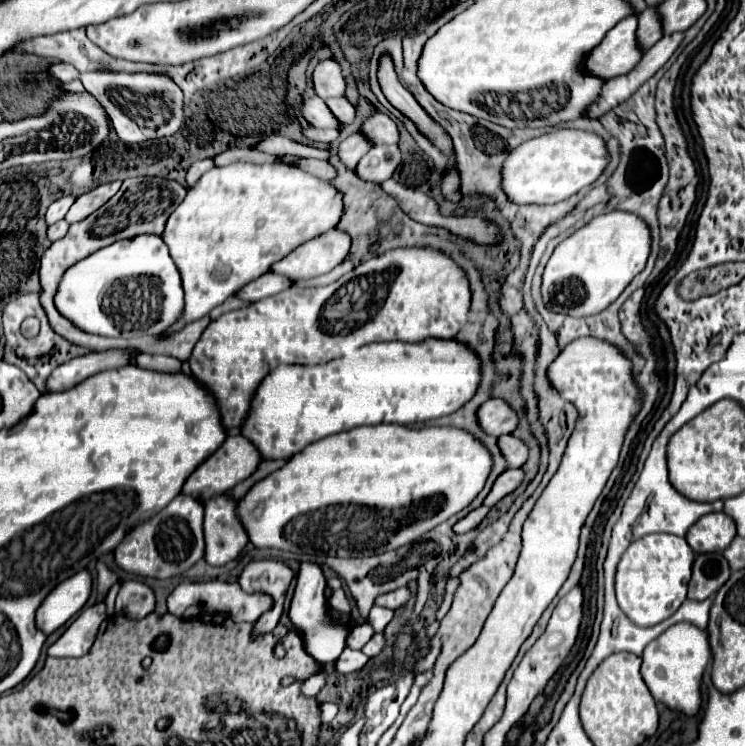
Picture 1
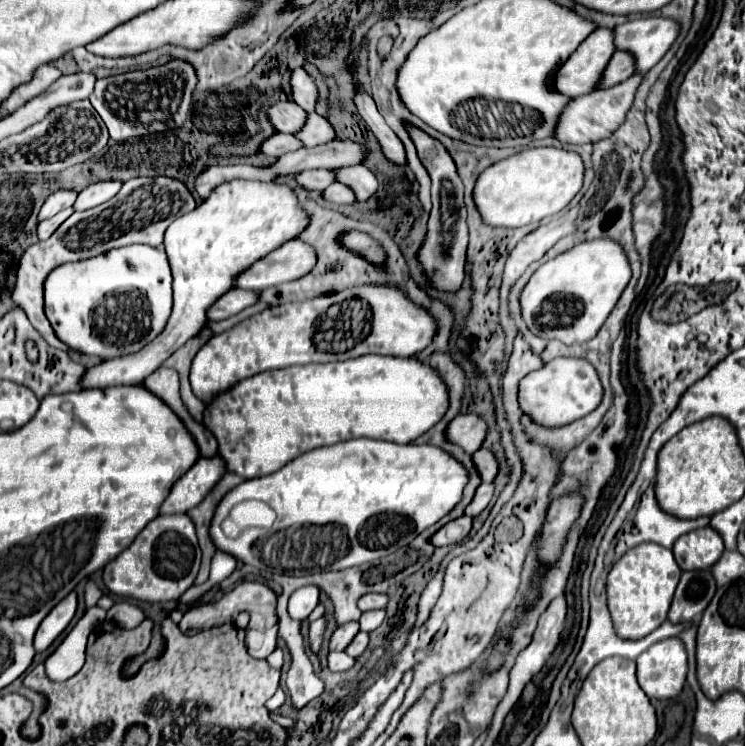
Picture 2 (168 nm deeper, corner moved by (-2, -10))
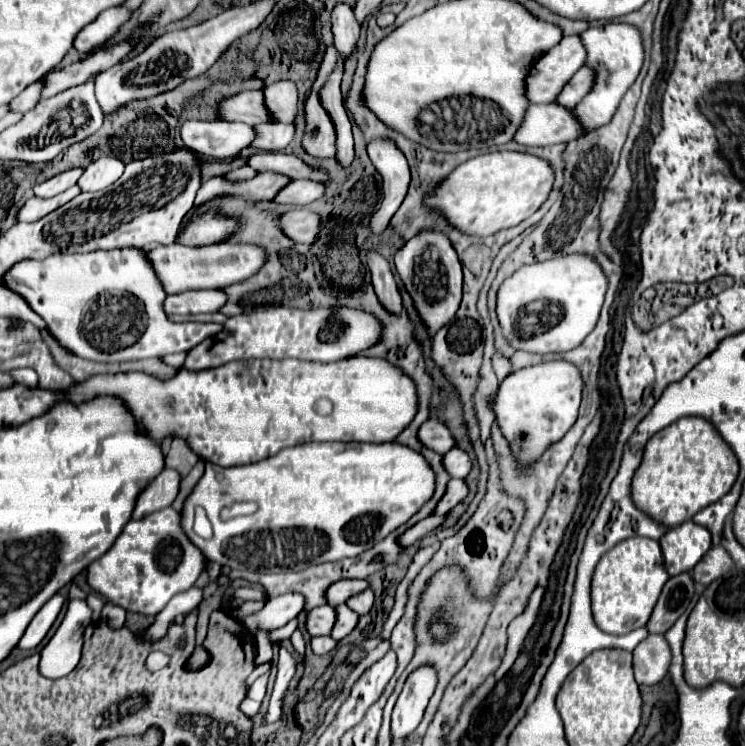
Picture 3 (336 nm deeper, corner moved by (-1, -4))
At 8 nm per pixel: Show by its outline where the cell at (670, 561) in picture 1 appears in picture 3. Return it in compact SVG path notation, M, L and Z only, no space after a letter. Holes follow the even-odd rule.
M630 537L620 541L598 561L592 577L590 597L596 625L612 635L644 627L652 613L652 605L656 605L656 597L660 597L664 581L668 581L668 573L664 569L658 541L650 537Z

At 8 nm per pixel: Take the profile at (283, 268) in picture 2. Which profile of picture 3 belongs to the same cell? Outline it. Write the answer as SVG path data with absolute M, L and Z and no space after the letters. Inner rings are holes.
M174 243L146 251L146 259L166 293L182 293L188 289L222 289L226 285L248 279L248 275L262 267L264 251L258 245L216 243L204 247L188 247Z

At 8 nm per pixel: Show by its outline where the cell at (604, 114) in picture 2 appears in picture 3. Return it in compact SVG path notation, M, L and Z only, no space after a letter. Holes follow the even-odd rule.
M548 103L526 109L524 121L514 135L514 141L526 147L546 147L554 143L568 143L578 137L582 137L582 129L572 111Z

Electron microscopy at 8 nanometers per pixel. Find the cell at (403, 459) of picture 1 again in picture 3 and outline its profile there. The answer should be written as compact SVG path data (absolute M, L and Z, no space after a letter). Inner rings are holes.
M312 443L296 445L280 451L276 457L268 457L256 465L220 467L206 462L204 475L186 497L180 527L186 537L202 551L202 555L228 567L232 571L302 571L308 565L340 561L346 557L358 557L374 543L384 539L396 527L406 523L434 493L434 473L426 459L396 443ZM236 501L254 501L258 511L252 515L240 515L230 521L220 519L220 509L230 507ZM200 505L208 511L208 519L214 527L212 539L202 539L192 531L194 507Z

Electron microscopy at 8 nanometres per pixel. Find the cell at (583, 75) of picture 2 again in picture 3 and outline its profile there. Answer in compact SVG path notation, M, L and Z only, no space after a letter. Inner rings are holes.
M564 37L554 49L544 53L530 69L526 83L524 83L524 95L528 103L552 103L554 97L560 93L560 89L572 79L572 75L584 65L584 47L580 45L580 37Z

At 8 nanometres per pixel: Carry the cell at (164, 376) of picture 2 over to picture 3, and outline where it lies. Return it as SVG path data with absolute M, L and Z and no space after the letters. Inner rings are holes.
M114 249L114 251L92 251L92 253L76 253L76 255L50 255L42 261L24 259L14 263L4 273L4 285L18 293L34 313L38 313L56 341L70 353L90 359L90 361L136 361L148 357L164 357L164 361L172 367L182 367L186 353L196 347L200 341L212 337L220 331L216 323L170 323L162 311L164 289L156 283L156 275L150 265L146 265L142 249Z

